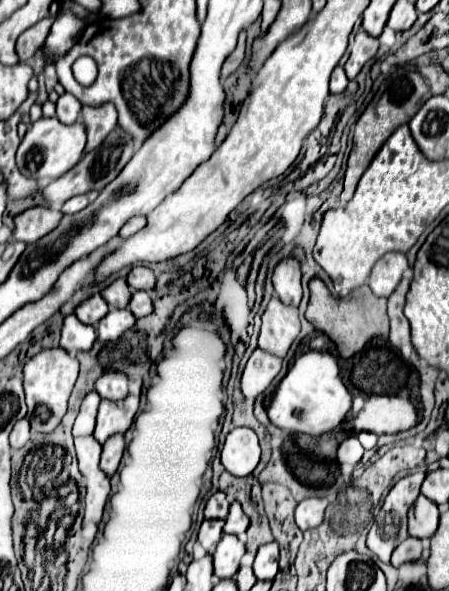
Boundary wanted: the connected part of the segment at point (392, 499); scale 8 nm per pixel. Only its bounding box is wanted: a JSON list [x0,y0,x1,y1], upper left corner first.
[366,472,424,562]

